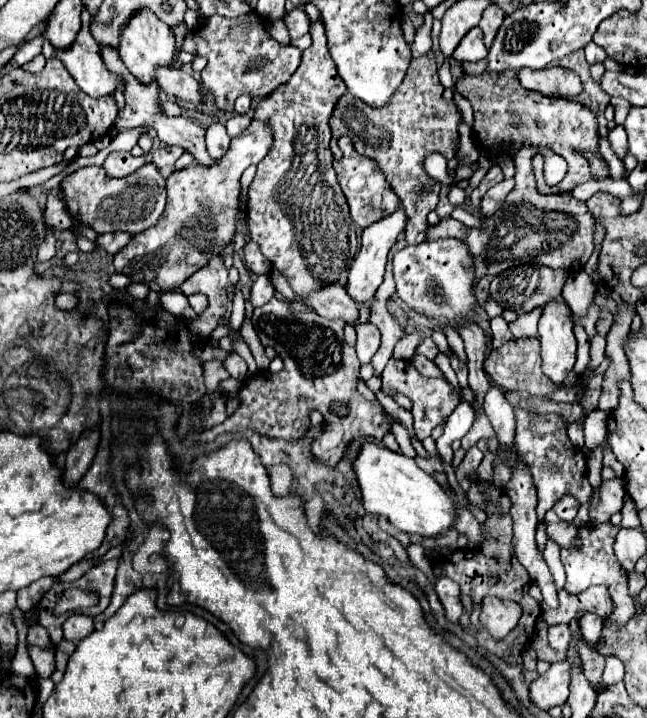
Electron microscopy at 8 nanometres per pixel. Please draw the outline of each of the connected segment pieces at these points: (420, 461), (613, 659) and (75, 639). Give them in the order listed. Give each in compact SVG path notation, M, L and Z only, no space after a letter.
M416 456L415 461L417 465L428 474L433 474L434 472L444 473L441 463L435 457L426 459L426 458Z
M607 656L607 664L605 664L605 672L603 672L603 684L615 684L623 680L623 662L617 656Z
M73 614L63 624L65 640L69 640L73 644L79 644L91 632L93 632L93 618L85 616L85 614Z

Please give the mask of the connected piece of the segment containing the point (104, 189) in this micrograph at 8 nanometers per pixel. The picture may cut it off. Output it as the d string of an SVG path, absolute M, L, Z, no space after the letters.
M143 164L137 172L125 178L109 178L101 166L79 168L59 182L59 194L71 218L91 226L97 234L129 232L137 234L153 226L166 205L166 180L155 164Z

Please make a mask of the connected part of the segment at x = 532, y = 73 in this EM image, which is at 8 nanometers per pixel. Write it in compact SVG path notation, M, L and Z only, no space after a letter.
M549 66L543 70L523 68L517 72L517 78L523 88L543 92L545 96L575 98L583 90L579 76L567 68L561 68L561 66Z

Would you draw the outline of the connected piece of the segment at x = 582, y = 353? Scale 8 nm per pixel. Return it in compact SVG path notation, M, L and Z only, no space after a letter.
M575 324L575 336L577 336L577 362L575 362L575 372L583 374L587 362L589 362L589 336L587 332Z

